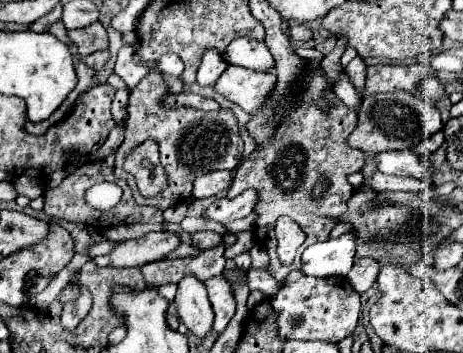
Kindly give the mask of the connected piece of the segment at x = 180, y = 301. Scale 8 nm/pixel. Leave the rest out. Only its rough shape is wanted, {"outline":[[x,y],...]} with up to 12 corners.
{"outline":[[185,275],[173,299],[179,319],[197,337],[213,325],[203,281]]}

